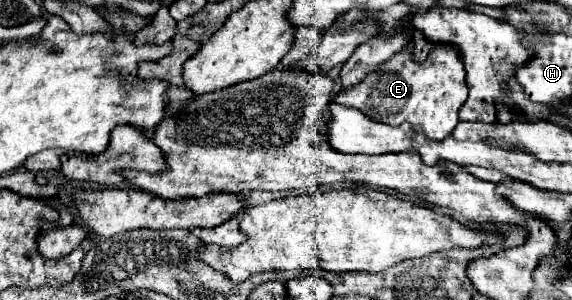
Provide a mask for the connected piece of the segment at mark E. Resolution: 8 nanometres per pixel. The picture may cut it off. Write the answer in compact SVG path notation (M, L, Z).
M438 44L422 64L412 62L408 50L394 54L376 72L368 74L364 82L336 94L334 98L342 106L356 106L376 122L386 122L390 126L410 122L416 134L440 140L450 136L458 124L458 108L468 98L468 86L458 52L450 44Z

